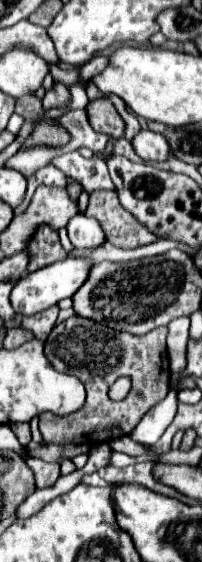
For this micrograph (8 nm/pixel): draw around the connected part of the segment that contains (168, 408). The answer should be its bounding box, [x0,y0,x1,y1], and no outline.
[130,388,178,444]

